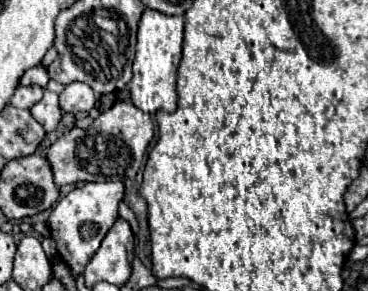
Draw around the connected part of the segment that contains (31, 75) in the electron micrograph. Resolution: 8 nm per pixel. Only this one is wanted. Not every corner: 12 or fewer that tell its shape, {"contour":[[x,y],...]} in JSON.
{"contour":[[42,65],[28,69],[20,85],[44,87],[50,81]]}

